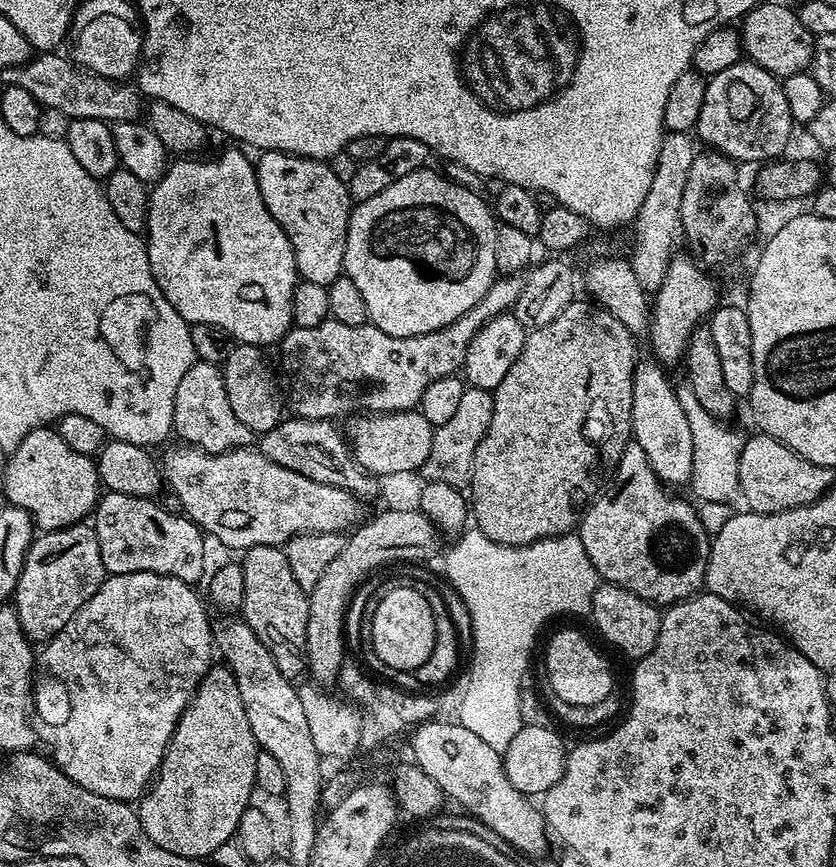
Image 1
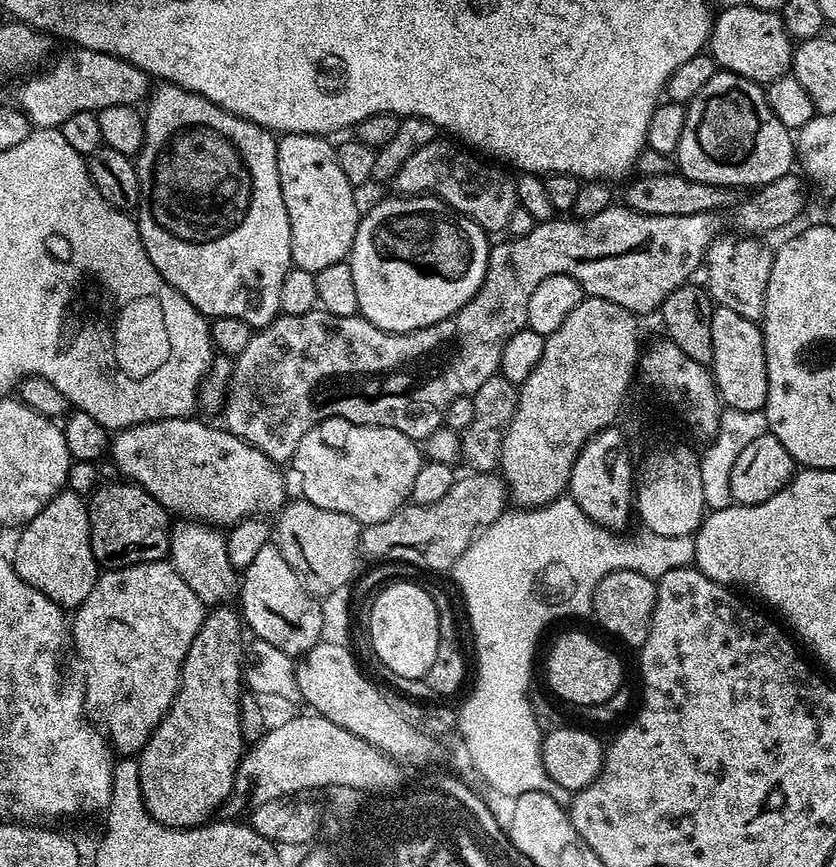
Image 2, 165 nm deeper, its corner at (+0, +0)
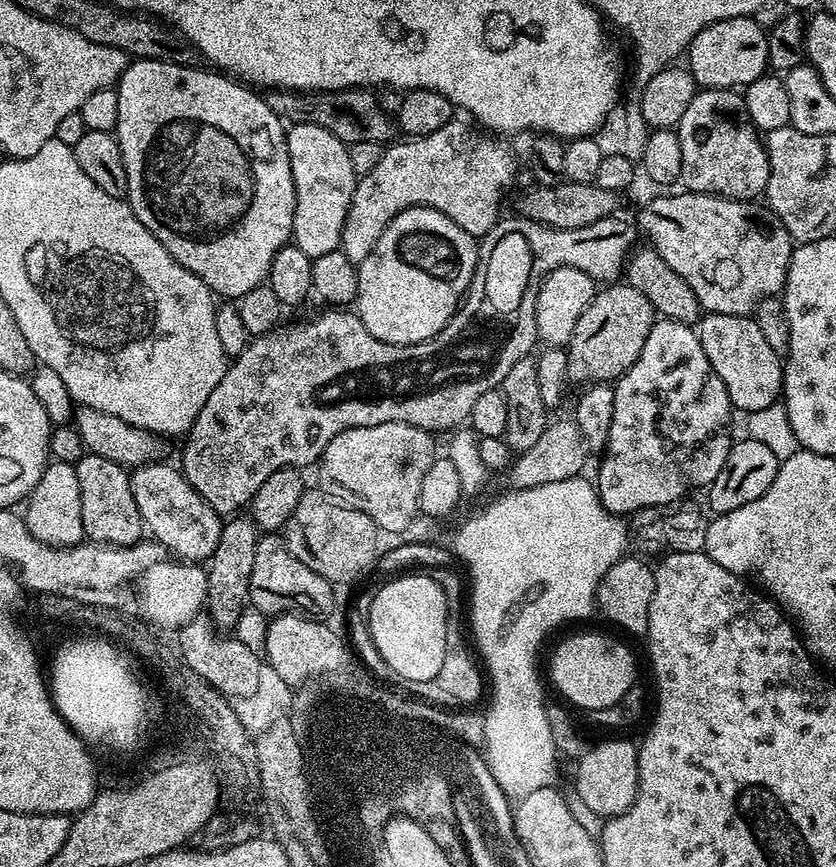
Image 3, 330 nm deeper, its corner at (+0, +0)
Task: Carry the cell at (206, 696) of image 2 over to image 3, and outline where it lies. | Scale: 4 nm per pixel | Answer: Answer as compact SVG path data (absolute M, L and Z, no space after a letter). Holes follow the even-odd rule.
M236 514L223 521L218 546L206 564L208 573L206 612L217 629L235 629L239 616L249 603L248 587L250 574L254 574L254 550L260 538L261 533L256 524L247 515Z

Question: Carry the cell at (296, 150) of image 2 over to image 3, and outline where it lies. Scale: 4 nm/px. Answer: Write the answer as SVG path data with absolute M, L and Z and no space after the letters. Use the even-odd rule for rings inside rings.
M293 124L287 129L288 153L290 154L290 170L294 178L294 226L291 243L302 250L310 259L322 258L322 254L330 254L330 250L340 248L342 226L346 222L346 214L350 210L350 198L356 189L357 174L350 164L349 145L342 143L330 130L322 130L322 126L309 124Z

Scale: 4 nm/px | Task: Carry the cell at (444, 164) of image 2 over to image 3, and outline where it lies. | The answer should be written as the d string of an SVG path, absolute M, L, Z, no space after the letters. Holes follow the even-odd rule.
M453 118L449 124L442 126L442 130L434 130L434 134L401 139L401 144L393 143L385 147L381 161L374 170L357 179L340 239L340 248L353 264L358 266L371 254L378 238L382 238L382 230L386 230L389 222L408 208L438 210L450 217L455 224L462 226L462 230L466 230L466 234L473 238L483 238L497 220L501 219L500 203L516 176L516 156L510 145L500 141L503 139L469 124L463 124L460 118Z

